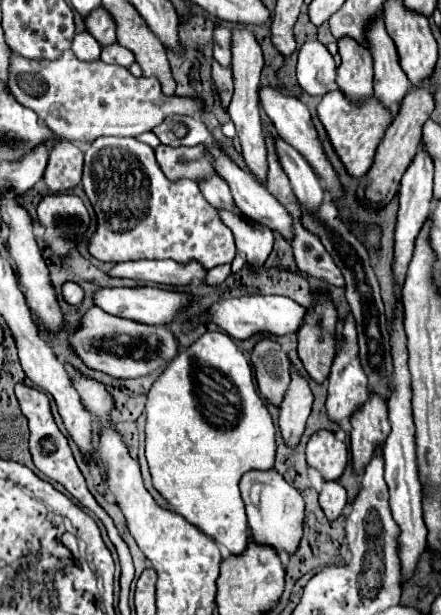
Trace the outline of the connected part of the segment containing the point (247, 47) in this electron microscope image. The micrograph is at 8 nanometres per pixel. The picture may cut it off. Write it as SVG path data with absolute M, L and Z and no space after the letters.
M246 28L232 30L232 76L234 76L234 96L228 106L228 114L236 126L236 134L242 144L242 156L248 166L248 170L256 176L256 180L266 186L268 176L268 150L266 140L262 132L262 116L260 116L260 104L258 104L258 84L260 84L260 72L264 66L262 48L256 40L256 36Z

